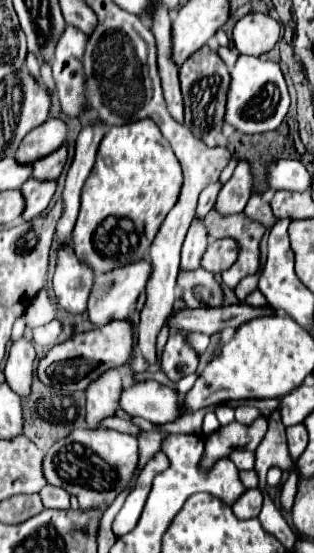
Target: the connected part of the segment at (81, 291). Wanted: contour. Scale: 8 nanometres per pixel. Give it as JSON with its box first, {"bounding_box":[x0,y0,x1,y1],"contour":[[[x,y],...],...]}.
{"bounding_box":[53,243,93,313],"contour":[[[71,243],[59,249],[57,257],[57,269],[53,275],[53,289],[57,295],[57,303],[67,313],[85,313],[87,309],[87,297],[91,291],[91,279],[93,273],[83,265],[73,249]]]}

